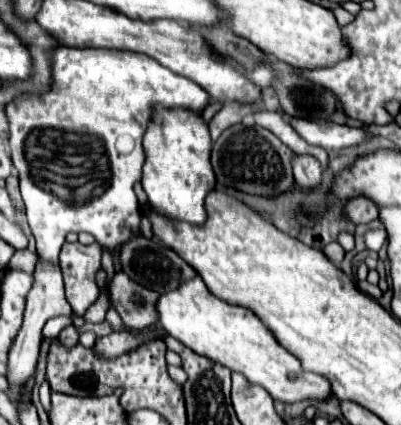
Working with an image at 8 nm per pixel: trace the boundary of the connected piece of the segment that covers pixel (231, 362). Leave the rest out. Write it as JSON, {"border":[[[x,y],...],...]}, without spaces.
{"border":[[[199,274],[181,282],[171,292],[163,292],[157,300],[157,314],[161,328],[169,336],[201,356],[207,356],[233,372],[245,374],[251,384],[263,386],[279,402],[289,404],[305,398],[325,398],[331,392],[329,382],[319,374],[305,372],[301,362],[279,346],[273,334],[265,330],[263,322],[251,310],[227,304],[213,296]]]}

